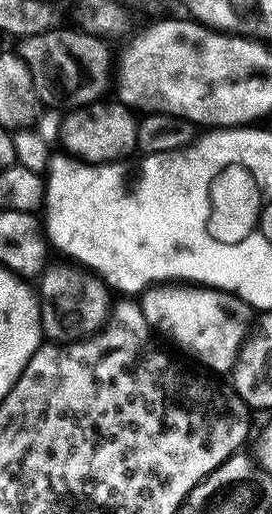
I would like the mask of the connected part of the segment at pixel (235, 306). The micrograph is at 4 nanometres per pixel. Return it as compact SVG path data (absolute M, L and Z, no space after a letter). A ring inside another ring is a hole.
M168 281L148 287L142 292L138 305L145 313L145 321L149 321L152 332L160 336L168 335L177 346L184 347L199 362L196 364L211 373L230 372L239 355L239 346L243 344L253 323L252 308L236 295L228 295L216 287L188 285L183 281Z

